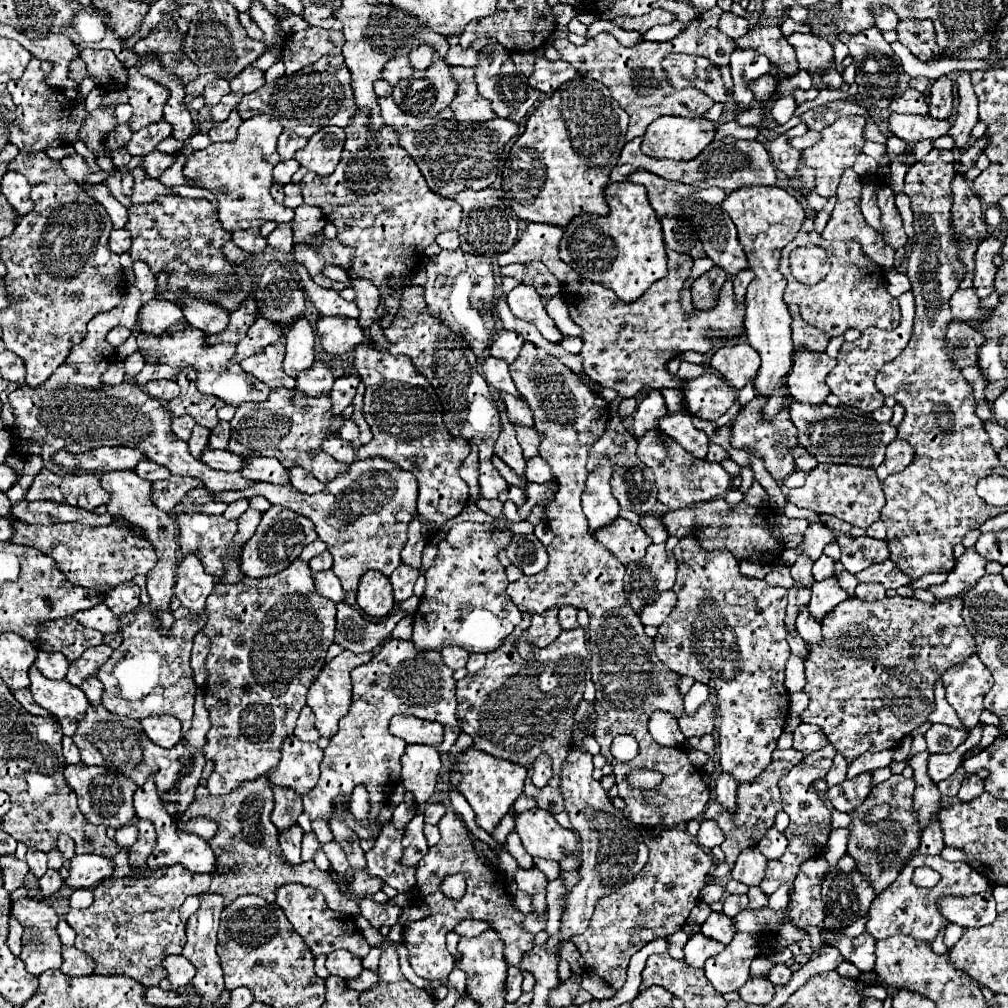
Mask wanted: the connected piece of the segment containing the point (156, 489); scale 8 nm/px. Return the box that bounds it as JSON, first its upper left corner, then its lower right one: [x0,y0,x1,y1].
[151,476,203,512]

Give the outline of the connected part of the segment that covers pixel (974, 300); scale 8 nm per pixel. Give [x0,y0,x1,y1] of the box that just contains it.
[951,288,991,322]

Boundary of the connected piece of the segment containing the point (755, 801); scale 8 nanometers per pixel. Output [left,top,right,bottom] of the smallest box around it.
[701,748,803,868]

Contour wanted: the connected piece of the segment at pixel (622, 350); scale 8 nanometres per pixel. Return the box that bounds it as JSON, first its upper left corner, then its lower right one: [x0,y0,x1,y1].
[497,222,745,408]

